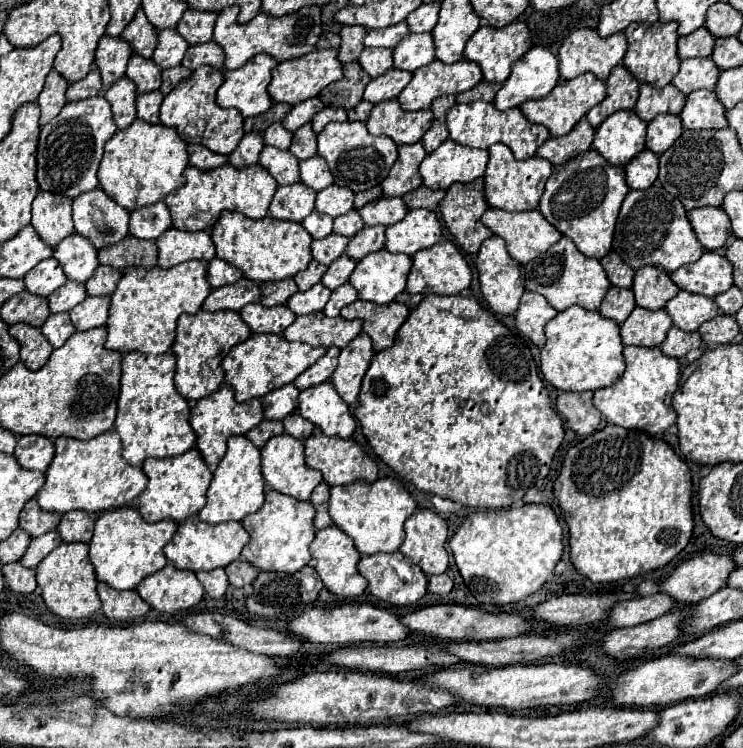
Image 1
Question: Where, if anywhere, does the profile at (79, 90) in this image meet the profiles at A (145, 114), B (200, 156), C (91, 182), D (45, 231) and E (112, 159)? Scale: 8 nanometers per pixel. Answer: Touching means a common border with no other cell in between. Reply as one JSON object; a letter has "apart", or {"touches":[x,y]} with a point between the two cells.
{"A":"apart","B":"apart","C":{"touches":[84,99]},"D":"apart","E":"apart"}

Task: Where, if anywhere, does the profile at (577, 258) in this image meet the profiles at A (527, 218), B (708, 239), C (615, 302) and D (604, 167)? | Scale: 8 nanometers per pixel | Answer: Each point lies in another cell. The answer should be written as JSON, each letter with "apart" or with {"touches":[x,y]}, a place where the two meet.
{"A":{"touches":[543,251]},"B":"apart","C":{"touches":[603,297]},"D":{"touches":[578,248]}}

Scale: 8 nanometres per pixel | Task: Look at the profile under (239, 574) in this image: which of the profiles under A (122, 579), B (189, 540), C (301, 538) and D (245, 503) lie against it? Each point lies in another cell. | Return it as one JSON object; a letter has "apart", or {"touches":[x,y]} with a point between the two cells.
{"A":"apart","B":{"touches":[232,561]},"C":{"touches":[254,566]},"D":"apart"}

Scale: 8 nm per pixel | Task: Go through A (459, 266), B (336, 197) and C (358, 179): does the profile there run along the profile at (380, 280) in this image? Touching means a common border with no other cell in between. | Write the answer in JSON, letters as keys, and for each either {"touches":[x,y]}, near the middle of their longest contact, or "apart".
{"A":{"touches":[408,274]},"B":"apart","C":"apart"}

